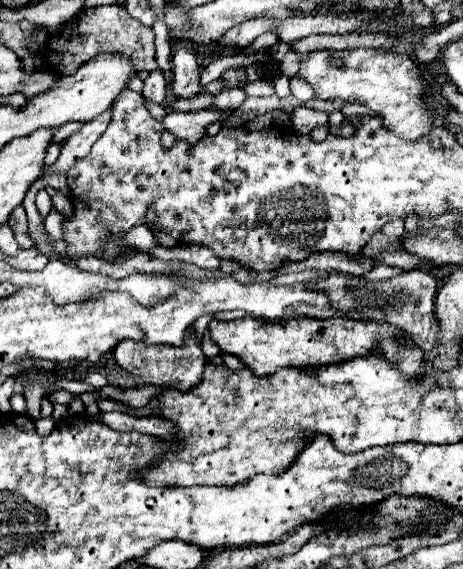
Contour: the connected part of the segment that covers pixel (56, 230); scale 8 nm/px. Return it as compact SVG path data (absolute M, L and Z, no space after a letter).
M52 208L51 212L44 218L45 228L55 240L63 238L62 221L63 216L55 208Z

